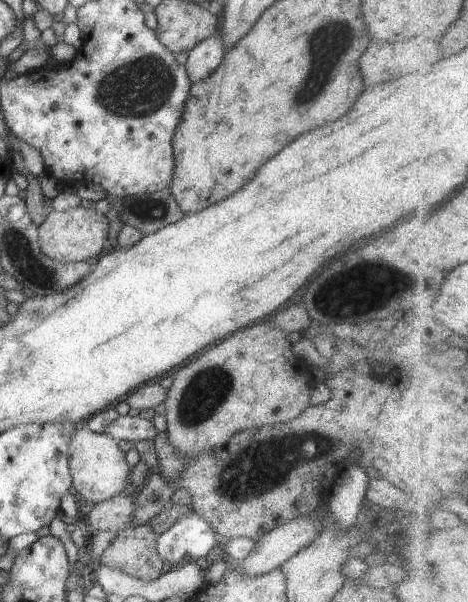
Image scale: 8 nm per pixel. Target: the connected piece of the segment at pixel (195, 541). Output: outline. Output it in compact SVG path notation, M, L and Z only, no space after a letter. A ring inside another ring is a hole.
M191 511L189 516L176 520L166 531L159 533L155 546L162 561L177 567L185 561L204 557L216 543L221 543L221 539L215 531L205 519Z

